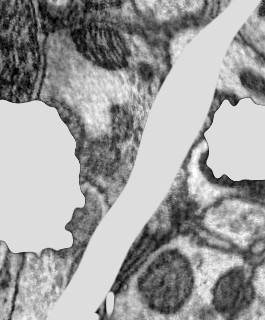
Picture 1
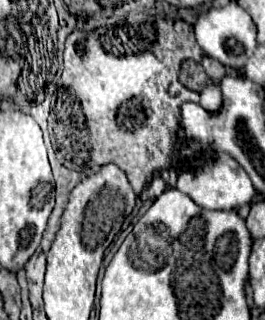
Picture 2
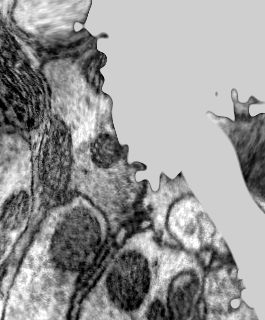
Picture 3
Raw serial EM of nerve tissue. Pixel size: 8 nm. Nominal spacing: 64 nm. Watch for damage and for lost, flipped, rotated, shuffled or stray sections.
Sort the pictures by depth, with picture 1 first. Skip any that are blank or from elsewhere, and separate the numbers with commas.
1, 3, 2

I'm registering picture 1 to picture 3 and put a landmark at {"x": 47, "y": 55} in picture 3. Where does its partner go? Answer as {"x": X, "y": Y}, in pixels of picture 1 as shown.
{"x": 51, "y": 26}

